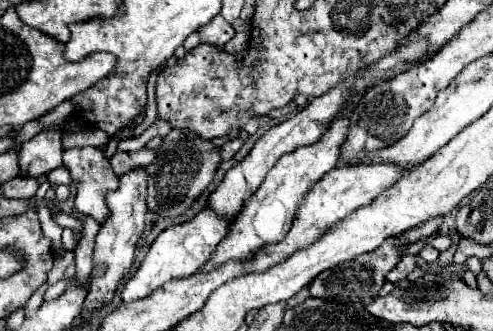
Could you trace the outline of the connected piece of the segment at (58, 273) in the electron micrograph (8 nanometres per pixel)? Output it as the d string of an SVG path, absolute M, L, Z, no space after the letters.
M61 249L59 252L59 256L64 257L57 258L52 270L48 273L50 285L57 283L64 277L67 267L74 260L74 251Z

